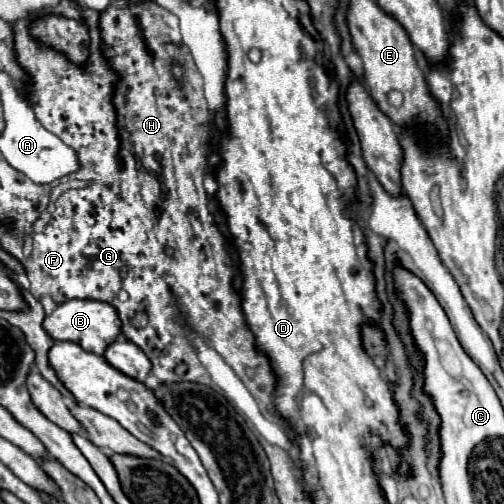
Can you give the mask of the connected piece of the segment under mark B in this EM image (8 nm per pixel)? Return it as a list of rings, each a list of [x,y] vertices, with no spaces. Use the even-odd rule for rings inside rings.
[[[68,300],[68,302],[62,302],[50,316],[46,316],[44,328],[54,340],[76,342],[92,354],[104,354],[108,344],[112,344],[122,332],[120,330],[122,324],[118,320],[118,310],[112,304],[100,302],[100,300]]]

